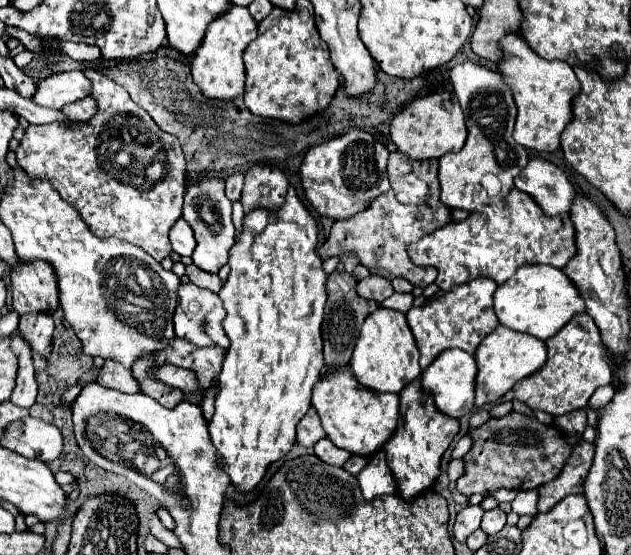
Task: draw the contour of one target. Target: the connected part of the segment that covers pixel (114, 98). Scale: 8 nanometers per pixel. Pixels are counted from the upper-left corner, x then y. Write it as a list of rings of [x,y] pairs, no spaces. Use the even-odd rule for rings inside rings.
[[[90,67],[84,69],[84,75],[92,81],[90,97],[98,101],[96,115],[86,123],[54,121],[46,125],[30,125],[16,149],[16,161],[30,177],[50,181],[60,197],[82,215],[96,237],[124,239],[142,247],[156,261],[162,261],[172,251],[168,231],[182,217],[182,195],[186,191],[186,161],[184,151],[180,149],[180,141],[178,137],[162,131],[156,121],[152,121],[152,117],[140,105],[136,105],[130,95],[112,79]],[[122,151],[132,157],[128,167],[122,167]],[[158,169],[162,169],[160,177],[158,173],[152,177],[152,171]]]

